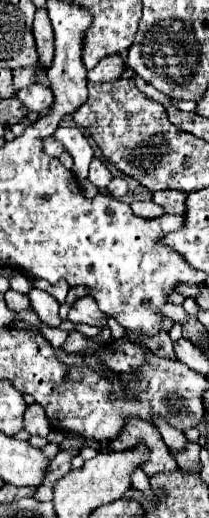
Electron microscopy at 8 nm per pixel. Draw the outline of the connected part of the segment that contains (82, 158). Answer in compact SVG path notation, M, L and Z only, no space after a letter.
M59 127L53 135L57 141L61 141L65 145L65 149L73 155L75 163L73 163L73 173L79 181L87 179L87 171L89 171L89 163L93 159L93 149L87 141L87 137L83 135L83 131L79 127Z

